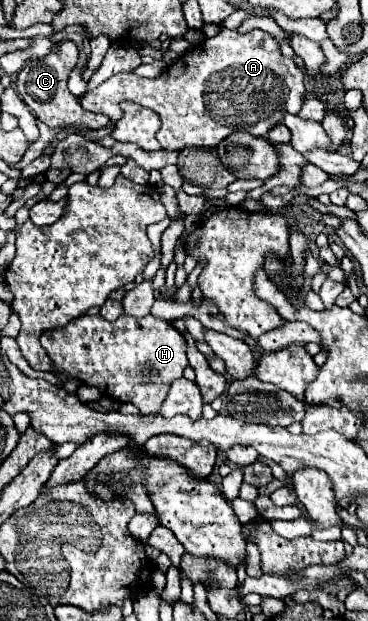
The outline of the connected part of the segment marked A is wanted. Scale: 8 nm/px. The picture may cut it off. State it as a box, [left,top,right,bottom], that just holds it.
[81,28,305,150]

